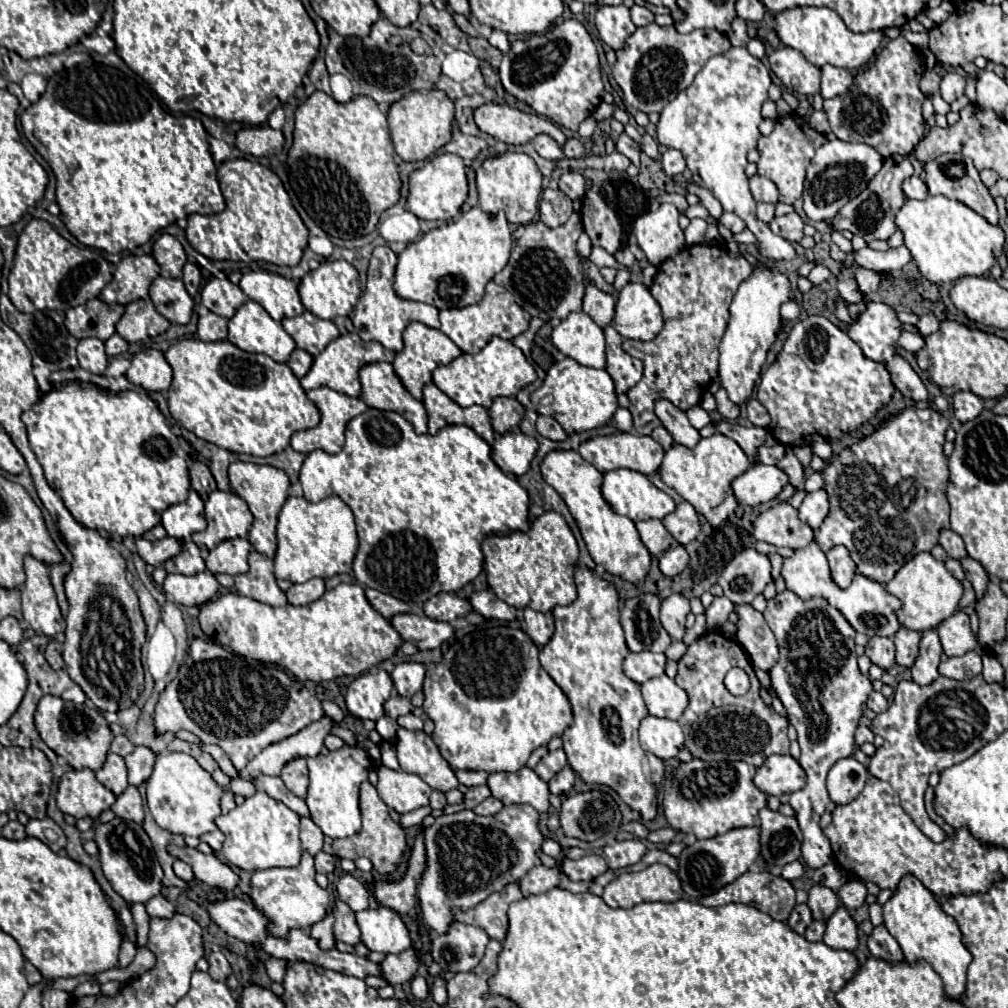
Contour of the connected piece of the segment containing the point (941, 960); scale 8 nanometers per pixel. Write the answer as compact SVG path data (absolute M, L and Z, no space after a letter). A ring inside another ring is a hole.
M914 876L902 878L892 900L884 904L884 926L898 940L908 964L916 964L920 960L928 962L940 974L946 998L962 1002L966 992L966 970L972 962L972 954L962 944L962 932L956 920L940 908L940 904L920 880Z

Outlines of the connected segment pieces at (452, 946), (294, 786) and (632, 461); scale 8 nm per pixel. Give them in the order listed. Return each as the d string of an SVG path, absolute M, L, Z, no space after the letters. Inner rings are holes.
M454 922L448 934L432 940L432 958L442 966L442 970L468 972L484 956L488 942L490 938L482 928Z
M296 758L292 762L288 762L280 774L282 782L286 784L286 788L296 794L298 798L306 798L308 796L308 766L304 758Z
M618 432L612 436L596 436L596 438L580 444L578 452L586 462L590 462L600 472L630 468L630 470L636 470L646 476L654 474L660 468L662 458L664 458L664 450L658 442L654 442L650 436L638 436L638 434L630 434L630 432Z

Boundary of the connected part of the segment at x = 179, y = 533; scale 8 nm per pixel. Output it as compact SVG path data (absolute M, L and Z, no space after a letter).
M190 490L188 500L182 504L174 504L164 510L162 514L162 526L166 528L168 536L190 540L194 532L200 532L206 528L206 514L204 514L204 502L200 496Z

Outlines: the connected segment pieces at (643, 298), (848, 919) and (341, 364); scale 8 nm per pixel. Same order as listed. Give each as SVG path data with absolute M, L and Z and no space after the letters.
M628 282L618 294L614 328L622 338L650 342L664 328L662 312L650 290L638 282Z
M838 906L838 910L828 918L824 932L824 944L834 950L856 950L858 946L858 924L854 922L848 908Z
M344 334L344 336L338 336L336 340L332 340L324 352L320 352L316 358L314 358L314 364L312 368L308 370L308 374L300 380L302 388L308 392L308 390L314 390L314 388L320 388L320 386L328 386L336 392L342 392L346 396L354 396L354 398L360 398L362 396L362 386L360 386L360 370L366 366L366 364L372 364L372 362L394 362L394 352L392 350L384 350L384 346L380 346L378 342L364 342L358 334Z

